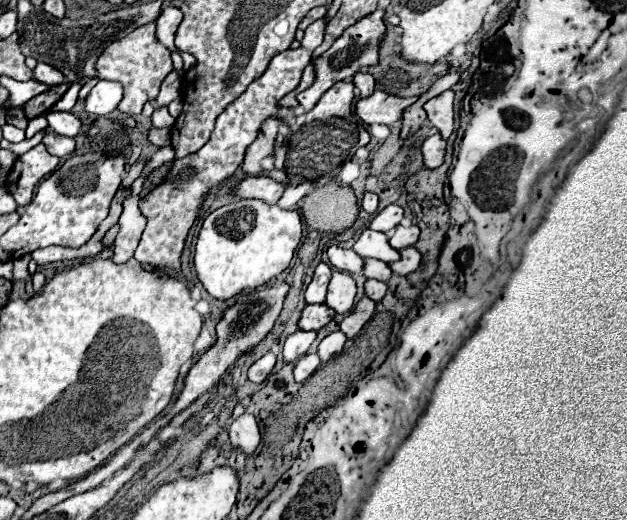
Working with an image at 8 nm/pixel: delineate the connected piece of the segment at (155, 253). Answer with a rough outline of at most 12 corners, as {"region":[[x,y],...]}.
{"region":[[324,19],[220,113],[210,141],[140,199],[136,260],[180,269],[210,189],[234,175],[298,87]]}

